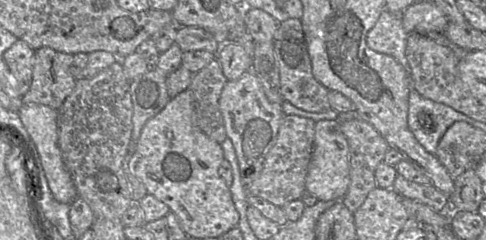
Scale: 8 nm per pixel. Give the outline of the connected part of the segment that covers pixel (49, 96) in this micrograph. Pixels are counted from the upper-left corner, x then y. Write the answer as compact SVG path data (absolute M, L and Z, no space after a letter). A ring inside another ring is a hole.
M42 47L35 51L32 82L23 104L45 105L59 110L73 91L76 80L70 72L73 55Z

